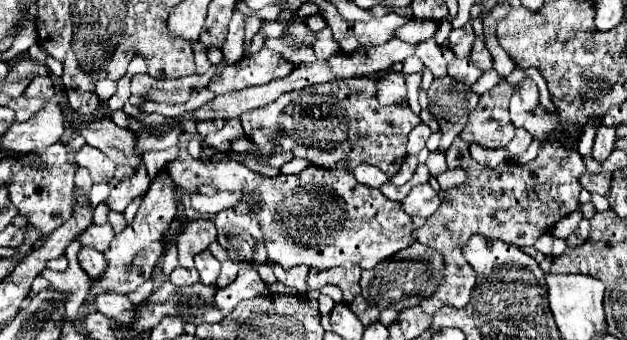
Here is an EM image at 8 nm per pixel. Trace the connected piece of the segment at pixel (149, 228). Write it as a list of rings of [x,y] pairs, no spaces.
[[[160,171],[156,181],[152,181],[148,193],[144,195],[132,225],[128,225],[120,235],[116,235],[110,243],[110,249],[104,251],[104,257],[108,259],[108,271],[104,271],[100,279],[92,281],[86,303],[92,303],[92,299],[96,299],[96,295],[102,295],[104,291],[116,291],[128,295],[150,279],[156,261],[164,253],[164,237],[172,219],[176,217],[176,209],[178,209],[178,201],[176,201],[174,183],[164,171]]]

